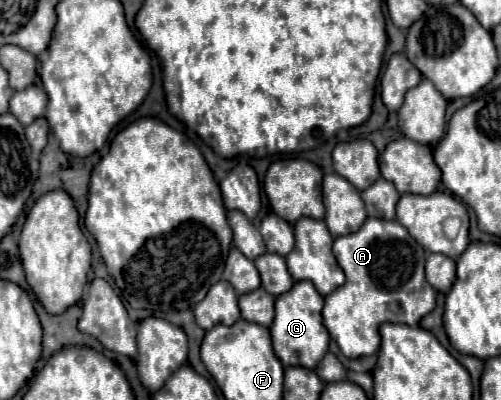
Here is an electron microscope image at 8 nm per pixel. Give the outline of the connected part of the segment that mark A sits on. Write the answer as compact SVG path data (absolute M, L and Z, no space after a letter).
M367 217L359 231L351 235L341 235L333 241L333 253L337 257L339 267L345 271L347 281L331 291L325 297L323 305L323 323L331 335L331 339L339 345L345 357L363 357L373 355L379 349L379 325L381 323L405 323L417 325L421 317L425 317L435 307L435 289L425 279L425 249L407 233L407 229L399 221L375 219Z

